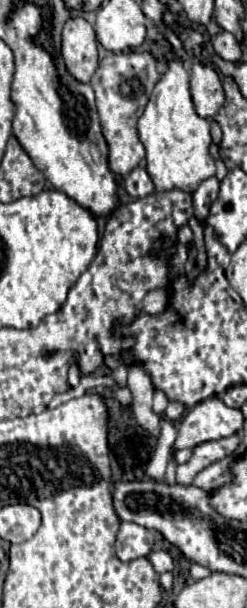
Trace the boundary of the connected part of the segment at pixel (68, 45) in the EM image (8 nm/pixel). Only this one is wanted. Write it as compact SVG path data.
M81 16L69 18L65 22L61 36L61 56L65 60L67 72L79 82L89 82L97 70L97 38L93 26Z

